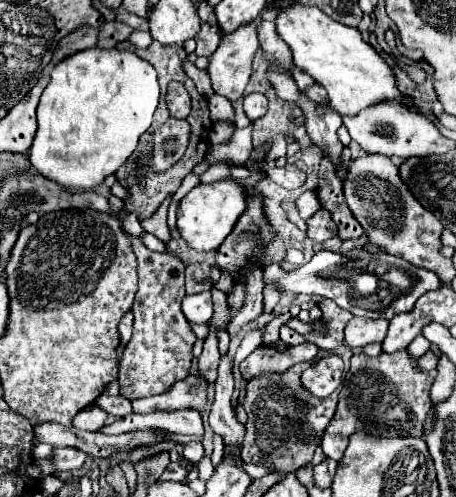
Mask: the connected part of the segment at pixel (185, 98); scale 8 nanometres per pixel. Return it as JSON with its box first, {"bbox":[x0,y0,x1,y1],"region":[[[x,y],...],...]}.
{"bbox":[166,82,190,118],"region":[[[170,82],[166,92],[166,104],[170,110],[170,116],[174,118],[186,118],[190,114],[190,94],[180,82]]]}

